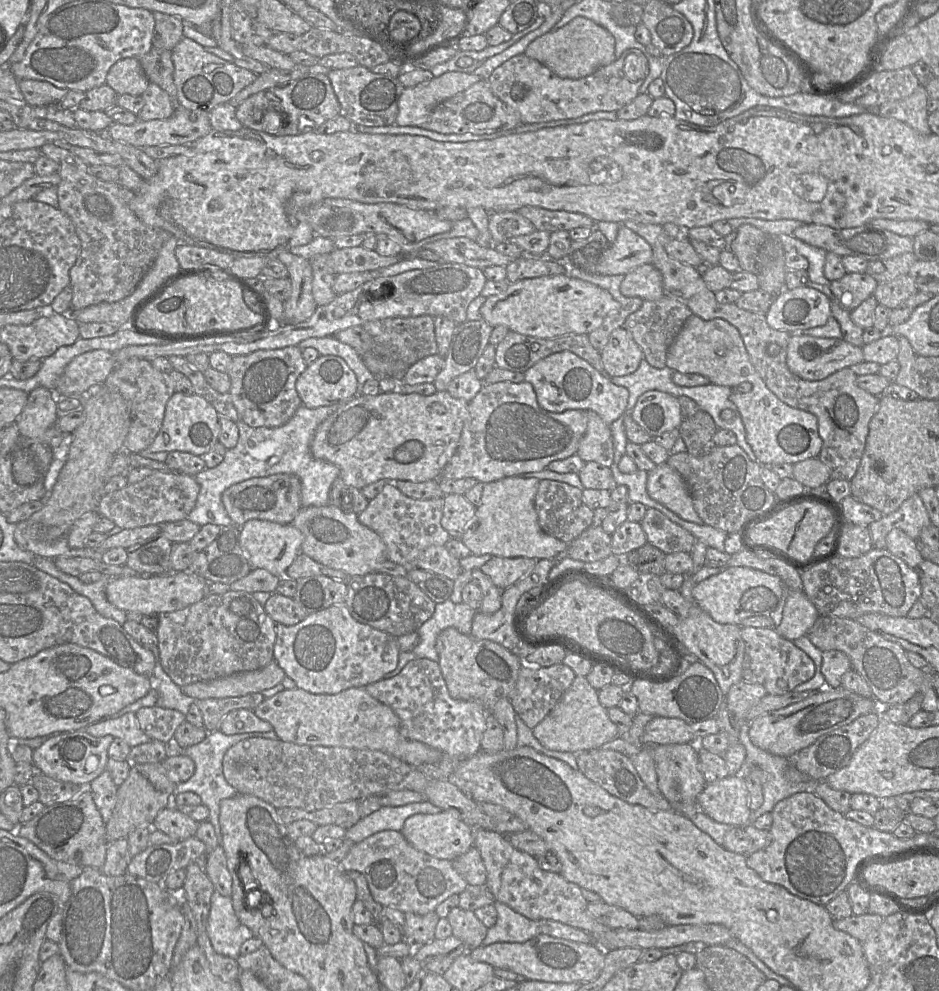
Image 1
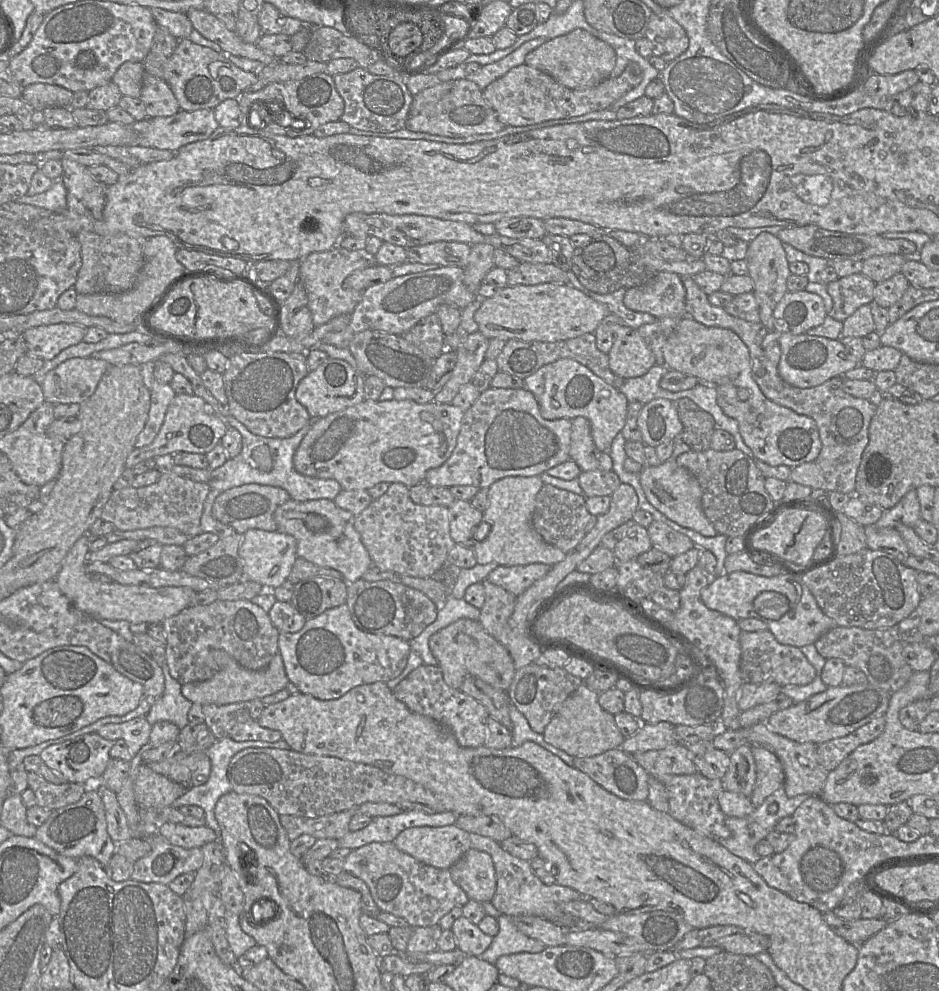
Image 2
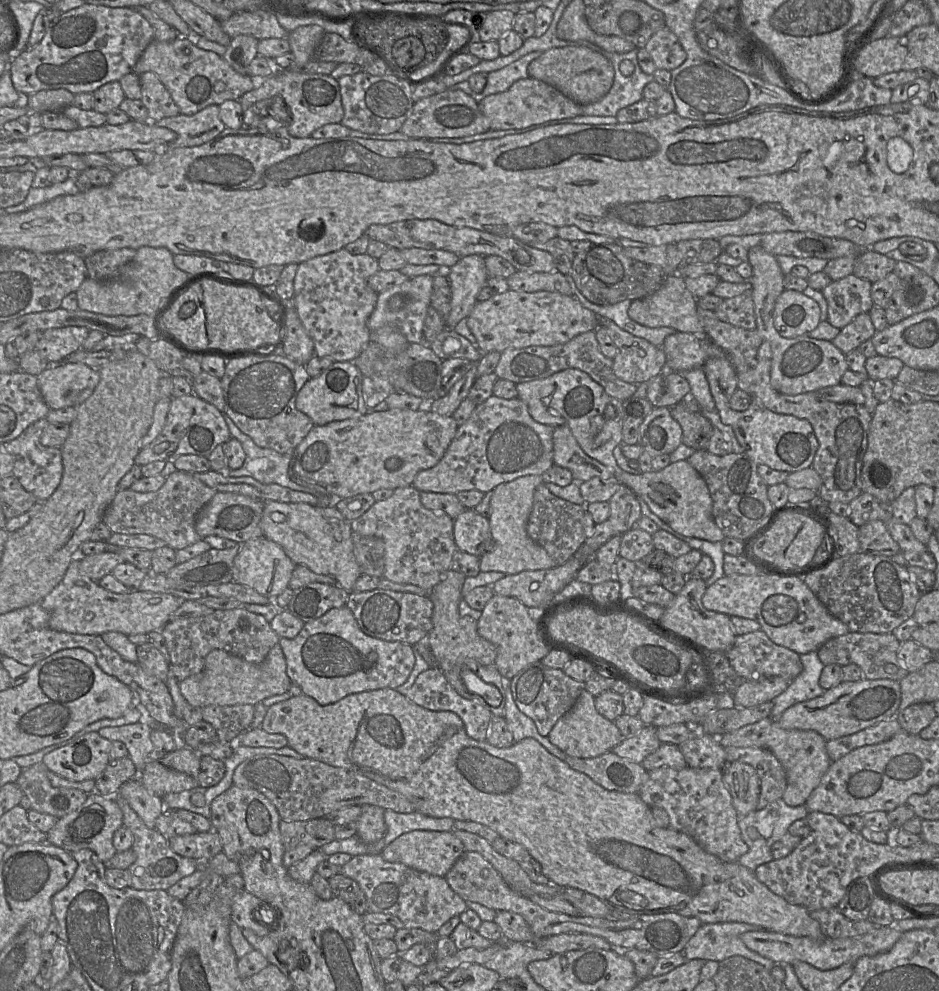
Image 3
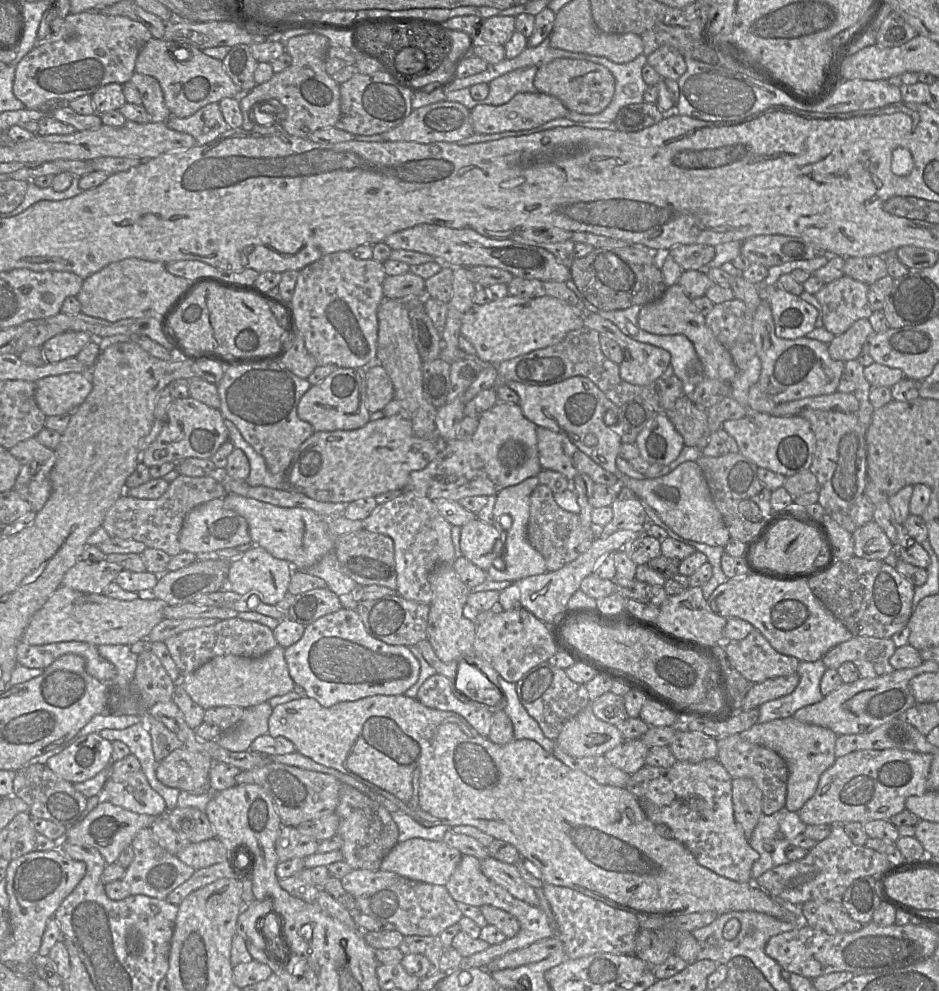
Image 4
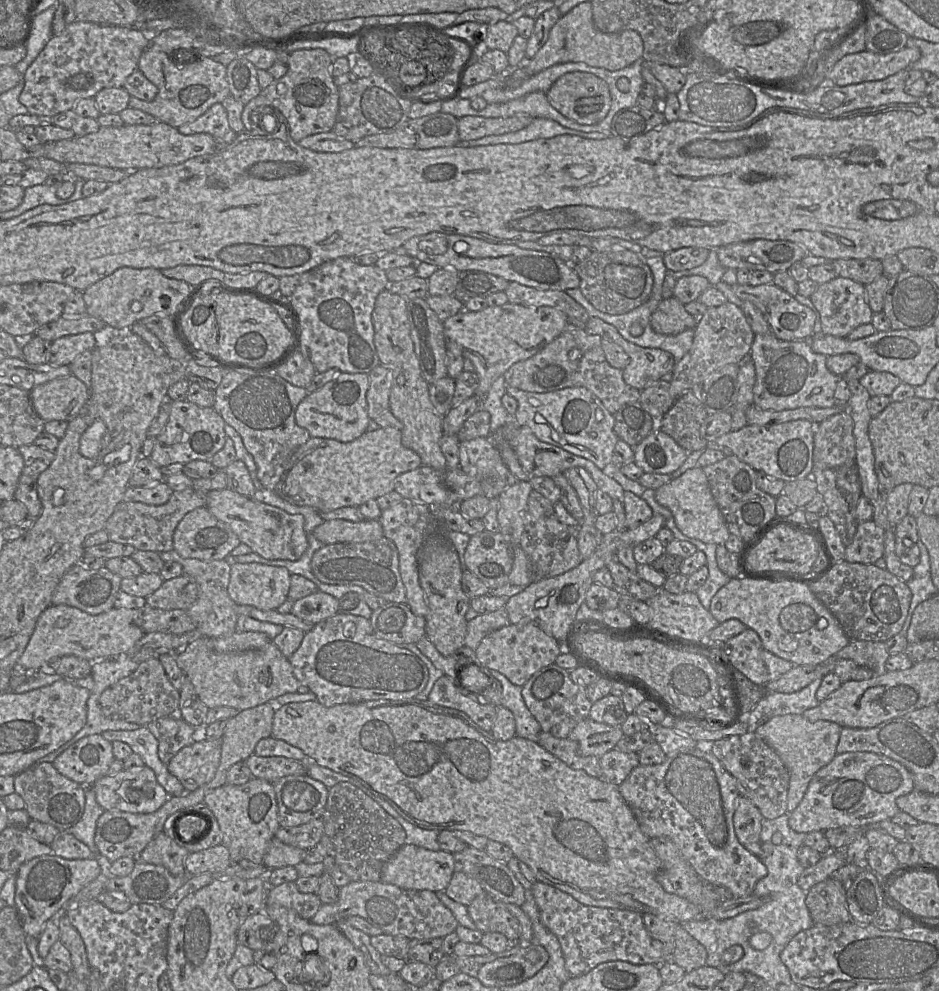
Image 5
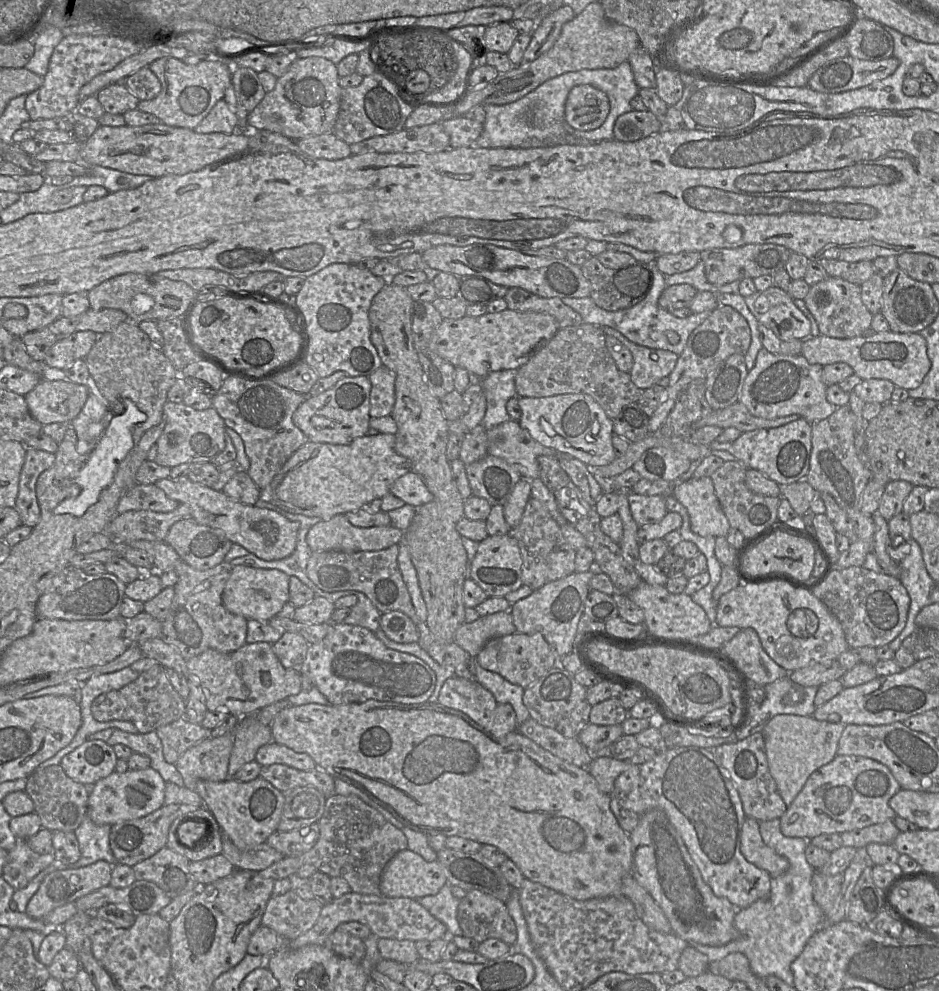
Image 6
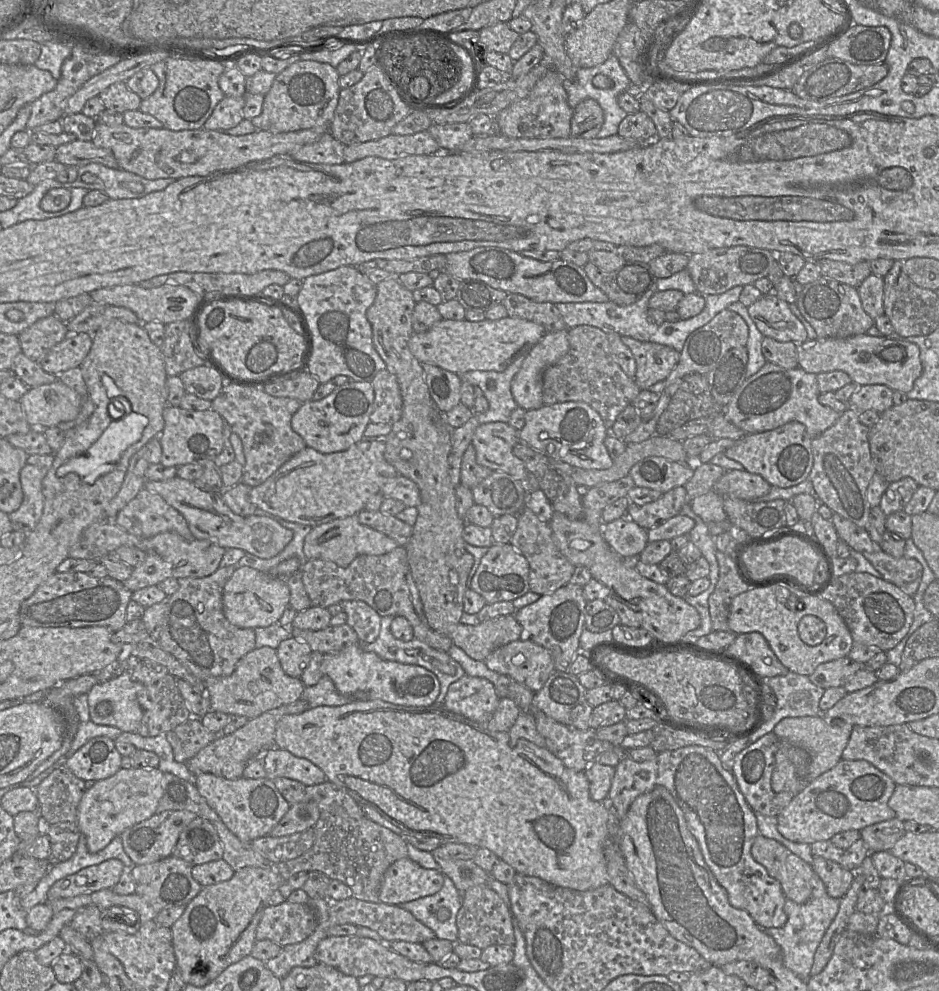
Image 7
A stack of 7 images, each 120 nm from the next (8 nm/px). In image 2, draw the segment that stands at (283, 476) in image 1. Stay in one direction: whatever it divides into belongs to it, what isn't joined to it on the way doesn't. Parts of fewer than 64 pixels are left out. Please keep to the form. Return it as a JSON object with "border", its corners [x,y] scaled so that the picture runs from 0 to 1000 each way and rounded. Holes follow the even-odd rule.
{"border":[[[272,487],[260,488],[245,492],[232,499],[226,511],[226,520],[229,524],[258,540],[265,534],[295,536],[292,516],[308,504],[307,496],[298,491]]]}

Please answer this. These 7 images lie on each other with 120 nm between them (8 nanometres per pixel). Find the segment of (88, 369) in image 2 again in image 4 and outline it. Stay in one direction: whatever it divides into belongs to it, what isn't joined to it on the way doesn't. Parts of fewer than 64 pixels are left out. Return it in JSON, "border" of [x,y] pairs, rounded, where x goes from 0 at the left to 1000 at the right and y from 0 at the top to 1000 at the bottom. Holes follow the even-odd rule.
{"border":[[[94,375],[49,379],[37,385],[37,404],[49,420],[76,418],[97,394]]]}

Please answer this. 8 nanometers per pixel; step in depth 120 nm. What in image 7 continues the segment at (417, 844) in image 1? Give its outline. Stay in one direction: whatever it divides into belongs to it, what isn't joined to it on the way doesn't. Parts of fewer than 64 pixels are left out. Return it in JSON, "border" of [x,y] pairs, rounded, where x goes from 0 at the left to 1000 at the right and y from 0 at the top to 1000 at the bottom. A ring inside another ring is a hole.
{"border":[[[436,865],[425,867],[411,878],[404,900],[407,911],[424,913],[464,902],[473,892],[469,878],[454,877]]]}

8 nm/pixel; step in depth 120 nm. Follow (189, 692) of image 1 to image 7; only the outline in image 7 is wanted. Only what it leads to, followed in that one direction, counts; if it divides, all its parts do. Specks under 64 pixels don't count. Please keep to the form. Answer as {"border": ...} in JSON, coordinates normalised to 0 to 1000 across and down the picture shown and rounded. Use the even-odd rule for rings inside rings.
{"border":[[[283,652],[272,654],[260,661],[245,681],[217,687],[217,697],[223,705],[224,717],[256,721],[264,726],[317,707],[324,694],[325,691],[319,684],[310,683],[301,677],[294,656]]]}

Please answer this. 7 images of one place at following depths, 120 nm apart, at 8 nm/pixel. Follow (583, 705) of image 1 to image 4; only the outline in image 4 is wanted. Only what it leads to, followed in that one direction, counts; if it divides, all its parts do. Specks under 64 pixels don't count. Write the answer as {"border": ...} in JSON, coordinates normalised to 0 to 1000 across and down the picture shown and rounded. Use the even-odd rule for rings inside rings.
{"border":[[[629,708],[601,731],[591,747],[610,764],[640,763],[666,748],[656,732],[637,726]]]}

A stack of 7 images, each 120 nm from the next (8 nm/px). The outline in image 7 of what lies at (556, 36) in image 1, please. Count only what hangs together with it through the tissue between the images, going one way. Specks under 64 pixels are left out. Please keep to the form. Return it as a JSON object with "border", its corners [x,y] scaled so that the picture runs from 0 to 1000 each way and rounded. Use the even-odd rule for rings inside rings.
{"border":[[[625,99],[611,110],[607,137],[612,139],[636,139],[643,124],[643,113],[636,102]]]}

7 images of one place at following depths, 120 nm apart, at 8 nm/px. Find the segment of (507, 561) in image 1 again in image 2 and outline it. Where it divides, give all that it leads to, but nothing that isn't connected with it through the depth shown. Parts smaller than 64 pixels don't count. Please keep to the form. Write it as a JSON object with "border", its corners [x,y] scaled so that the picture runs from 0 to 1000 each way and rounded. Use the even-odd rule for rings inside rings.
{"border":[[[567,568],[561,570],[534,571],[524,575],[519,585],[548,601],[556,599],[570,586],[579,582],[588,570]]]}

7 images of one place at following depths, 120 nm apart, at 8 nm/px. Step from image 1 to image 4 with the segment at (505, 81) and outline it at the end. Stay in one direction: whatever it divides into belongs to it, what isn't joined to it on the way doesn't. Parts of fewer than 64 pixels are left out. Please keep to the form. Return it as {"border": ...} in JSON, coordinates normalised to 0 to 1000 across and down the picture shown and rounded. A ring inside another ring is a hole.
{"border":[[[552,94],[532,107],[510,105],[501,111],[505,135],[528,135],[539,132],[562,131],[587,121],[603,119],[607,112],[592,98],[579,94]]]}

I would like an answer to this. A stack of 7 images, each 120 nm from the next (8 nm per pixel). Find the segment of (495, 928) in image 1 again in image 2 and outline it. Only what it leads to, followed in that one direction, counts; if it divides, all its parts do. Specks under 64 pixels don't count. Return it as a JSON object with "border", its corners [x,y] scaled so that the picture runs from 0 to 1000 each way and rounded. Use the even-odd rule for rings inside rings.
{"border":[[[534,922],[529,929],[531,932],[529,943],[525,946],[522,955],[510,965],[518,971],[527,974],[534,965],[555,961],[574,962],[581,956],[577,951],[554,940],[545,925]]]}

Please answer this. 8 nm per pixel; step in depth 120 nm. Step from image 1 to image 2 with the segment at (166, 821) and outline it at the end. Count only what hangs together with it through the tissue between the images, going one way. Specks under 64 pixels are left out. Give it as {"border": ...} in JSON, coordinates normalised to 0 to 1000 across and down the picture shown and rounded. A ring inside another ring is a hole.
{"border":[[[183,829],[169,831],[167,841],[175,845],[181,852],[194,856],[214,856],[217,852],[231,847],[229,840],[220,835],[201,835]]]}

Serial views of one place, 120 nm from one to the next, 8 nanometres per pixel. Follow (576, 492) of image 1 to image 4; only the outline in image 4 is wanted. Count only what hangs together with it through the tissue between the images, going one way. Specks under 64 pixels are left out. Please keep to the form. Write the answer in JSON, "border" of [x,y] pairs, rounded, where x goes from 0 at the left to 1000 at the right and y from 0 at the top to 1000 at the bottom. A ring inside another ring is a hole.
{"border":[[[574,488],[564,501],[564,521],[561,530],[563,548],[580,564],[583,576],[591,576],[623,557],[636,543],[636,534],[622,531],[614,519],[605,517],[591,507],[589,496],[581,489]]]}

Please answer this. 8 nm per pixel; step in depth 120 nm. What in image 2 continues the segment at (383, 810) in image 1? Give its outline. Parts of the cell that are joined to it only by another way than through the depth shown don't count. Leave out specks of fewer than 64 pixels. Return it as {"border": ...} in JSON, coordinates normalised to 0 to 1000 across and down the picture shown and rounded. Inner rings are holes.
{"border":[[[429,818],[415,823],[401,823],[380,839],[371,840],[360,849],[360,855],[380,857],[396,850],[419,850],[429,838],[439,835],[472,835],[485,831],[488,823],[482,819],[461,821],[449,818]]]}

